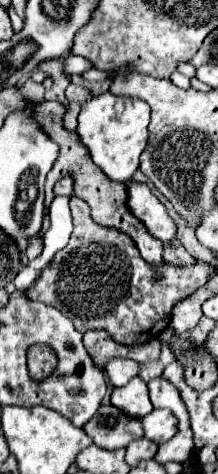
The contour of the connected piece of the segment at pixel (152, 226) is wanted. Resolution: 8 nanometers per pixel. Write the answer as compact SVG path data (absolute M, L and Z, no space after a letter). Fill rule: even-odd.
M128 182L126 192L126 208L132 212L132 216L136 216L162 244L172 246L172 242L178 240L176 224L164 204L152 194L152 190L144 182Z

